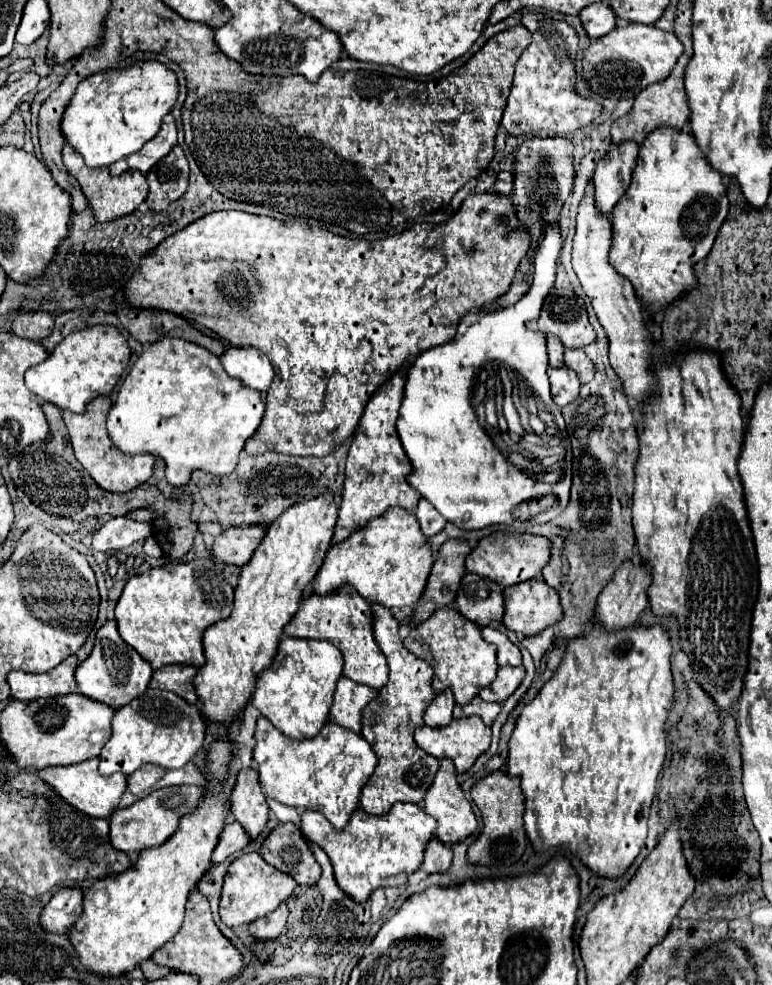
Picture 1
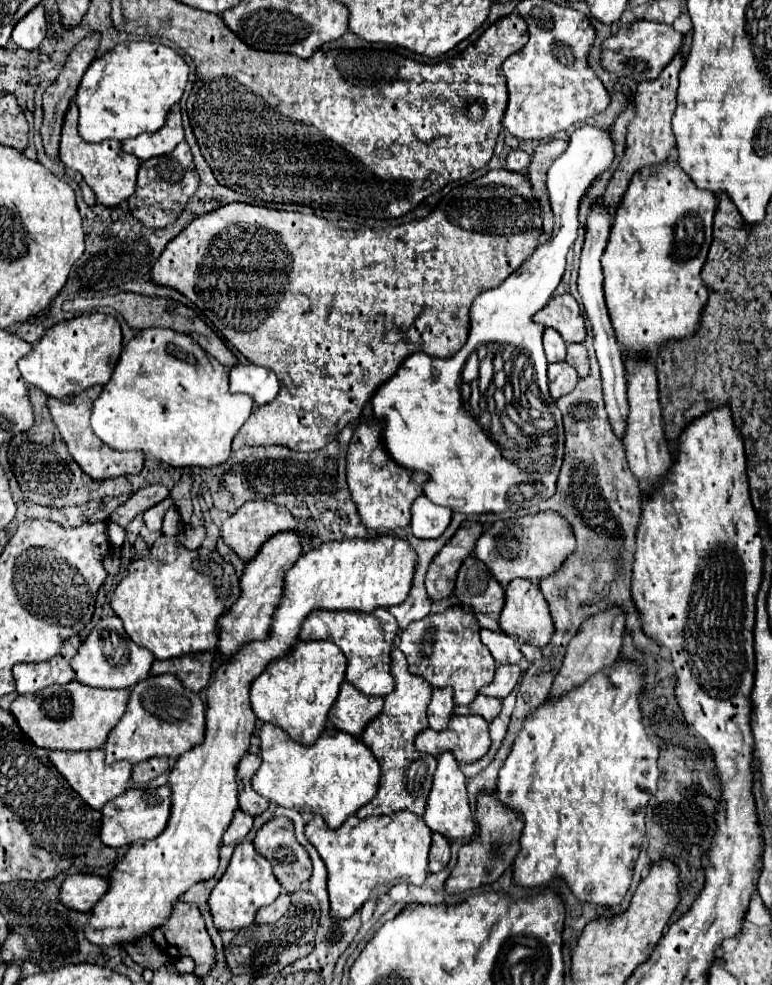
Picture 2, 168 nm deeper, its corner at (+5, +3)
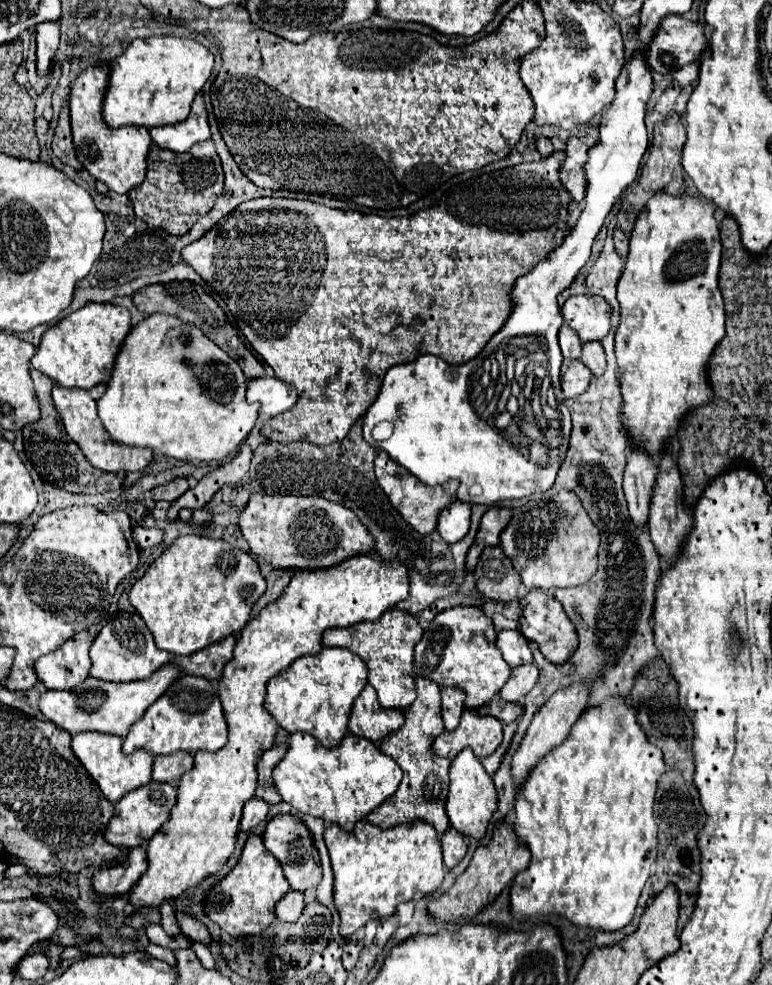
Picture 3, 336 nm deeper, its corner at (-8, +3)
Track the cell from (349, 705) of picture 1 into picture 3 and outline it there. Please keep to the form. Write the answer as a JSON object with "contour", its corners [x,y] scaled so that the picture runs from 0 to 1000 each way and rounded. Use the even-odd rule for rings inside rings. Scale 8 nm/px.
{"contour":[[[475,693],[455,720],[452,742],[473,750],[491,752],[501,744],[514,742],[522,732],[525,730],[517,720],[499,720],[491,716],[486,699]]]}

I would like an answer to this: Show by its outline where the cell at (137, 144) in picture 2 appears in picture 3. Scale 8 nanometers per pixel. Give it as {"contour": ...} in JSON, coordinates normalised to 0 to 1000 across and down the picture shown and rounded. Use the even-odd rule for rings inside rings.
{"contour":[[[255,94],[247,107],[247,115],[240,123],[227,125],[227,127],[214,127],[214,129],[201,129],[193,133],[198,145],[206,151],[219,151],[227,155],[245,153],[250,145],[271,141],[271,125],[268,125],[268,115],[266,115],[266,105],[263,96]]]}

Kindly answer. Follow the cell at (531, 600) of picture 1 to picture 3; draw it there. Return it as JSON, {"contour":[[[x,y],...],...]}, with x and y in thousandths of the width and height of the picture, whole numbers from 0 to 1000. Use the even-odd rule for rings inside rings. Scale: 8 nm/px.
{"contour":[[[688,598],[677,610],[677,630],[672,632],[672,641],[685,649],[693,651],[698,655],[698,661],[714,671],[714,673],[732,673],[740,663],[745,661],[745,651],[747,651],[747,641],[740,635],[737,626],[732,624],[729,616],[724,614],[724,610],[719,606],[706,604],[701,598]]]}

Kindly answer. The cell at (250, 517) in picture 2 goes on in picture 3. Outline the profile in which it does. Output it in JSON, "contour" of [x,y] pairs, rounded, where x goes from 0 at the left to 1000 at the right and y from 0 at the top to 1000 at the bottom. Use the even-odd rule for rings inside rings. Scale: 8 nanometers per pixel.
{"contour":[[[330,501],[310,523],[310,537],[320,547],[325,561],[361,578],[429,576],[449,565],[481,561],[483,553],[481,543],[470,537],[470,531],[455,517],[418,505]]]}

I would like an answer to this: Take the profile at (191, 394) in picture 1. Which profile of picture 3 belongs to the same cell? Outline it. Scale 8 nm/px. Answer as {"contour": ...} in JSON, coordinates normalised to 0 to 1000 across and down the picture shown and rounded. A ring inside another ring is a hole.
{"contour":[[[201,318],[175,330],[159,346],[139,397],[126,407],[128,425],[157,452],[190,454],[234,468],[291,468],[307,458],[335,423],[335,409],[320,409],[317,405],[320,387],[310,369],[266,342],[260,334],[232,326],[232,322]]]}

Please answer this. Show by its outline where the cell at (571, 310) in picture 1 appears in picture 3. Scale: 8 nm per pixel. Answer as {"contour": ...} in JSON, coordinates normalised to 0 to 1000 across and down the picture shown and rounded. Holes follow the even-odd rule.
{"contour":[[[742,299],[729,308],[727,320],[755,348],[778,346],[789,336],[791,314],[781,302]]]}

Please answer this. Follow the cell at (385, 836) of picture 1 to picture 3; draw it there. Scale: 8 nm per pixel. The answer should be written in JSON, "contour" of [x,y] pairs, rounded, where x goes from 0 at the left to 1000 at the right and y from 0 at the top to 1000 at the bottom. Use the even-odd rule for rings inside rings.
{"contour":[[[468,831],[457,846],[449,846],[439,838],[426,838],[418,850],[434,888],[434,921],[442,929],[442,951],[457,949],[483,929],[504,931],[517,917],[532,915],[538,907],[556,909],[566,905],[576,890],[571,852],[563,840],[548,831],[504,842]]]}

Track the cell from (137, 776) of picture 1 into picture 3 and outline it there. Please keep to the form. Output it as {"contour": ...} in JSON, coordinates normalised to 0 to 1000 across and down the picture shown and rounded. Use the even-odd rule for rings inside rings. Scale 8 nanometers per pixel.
{"contour":[[[224,764],[224,766],[203,766],[198,775],[198,791],[201,793],[224,793],[232,791],[240,783],[250,779],[247,764]]]}

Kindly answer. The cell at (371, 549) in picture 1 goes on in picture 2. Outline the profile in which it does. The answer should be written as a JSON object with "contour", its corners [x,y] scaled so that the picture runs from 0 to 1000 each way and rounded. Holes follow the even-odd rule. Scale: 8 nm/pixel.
{"contour":[[[495,543],[487,549],[456,547],[456,549],[425,549],[417,551],[412,557],[404,557],[383,570],[370,586],[368,586],[368,600],[365,608],[352,624],[350,643],[342,651],[319,653],[311,657],[293,673],[285,673],[277,681],[277,689],[269,695],[269,718],[267,718],[267,752],[246,760],[241,766],[231,769],[218,797],[223,803],[223,817],[220,817],[220,834],[215,842],[199,854],[176,854],[168,858],[161,872],[148,880],[142,886],[142,903],[119,923],[119,931],[111,939],[111,951],[130,961],[142,961],[148,957],[174,955],[184,949],[197,947],[207,941],[223,927],[223,919],[231,915],[236,907],[241,907],[249,898],[259,894],[269,894],[277,890],[282,882],[282,864],[288,858],[288,848],[295,842],[303,823],[308,821],[308,795],[306,795],[306,777],[313,766],[324,758],[324,748],[332,742],[332,726],[324,718],[324,695],[326,691],[358,669],[376,665],[381,655],[386,653],[386,643],[394,628],[404,620],[464,620],[464,622],[482,622],[490,616],[508,616],[521,612],[528,606],[534,584],[539,574],[539,561],[528,549],[516,547],[510,543]]]}

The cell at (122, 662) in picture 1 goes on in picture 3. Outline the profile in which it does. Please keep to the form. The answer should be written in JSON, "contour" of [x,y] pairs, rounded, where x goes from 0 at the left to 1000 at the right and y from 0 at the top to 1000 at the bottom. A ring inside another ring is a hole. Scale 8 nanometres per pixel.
{"contour":[[[165,610],[154,612],[154,620],[133,635],[115,663],[120,671],[118,687],[131,689],[131,691],[149,691],[149,693],[190,689],[219,671],[219,663],[201,657],[198,645],[190,639],[188,630]]]}

